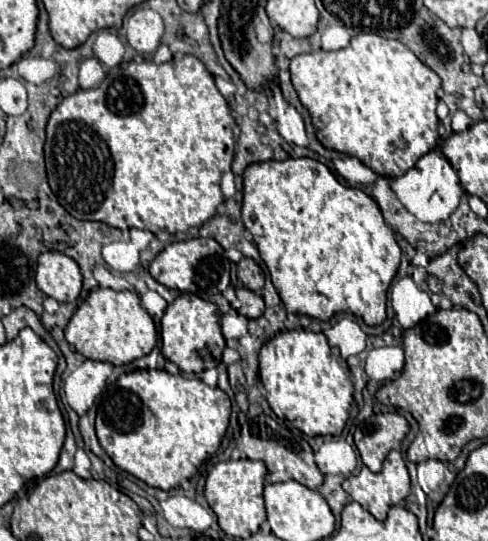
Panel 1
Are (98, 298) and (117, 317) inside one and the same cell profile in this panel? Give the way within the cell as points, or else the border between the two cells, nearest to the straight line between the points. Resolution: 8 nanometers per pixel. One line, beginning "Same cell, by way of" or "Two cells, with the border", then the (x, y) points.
Same cell, by way of (109, 303)

